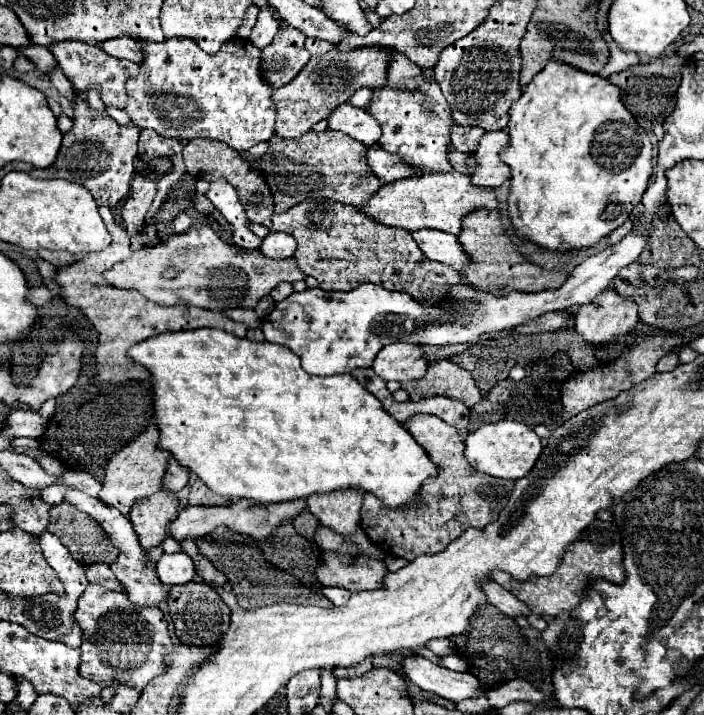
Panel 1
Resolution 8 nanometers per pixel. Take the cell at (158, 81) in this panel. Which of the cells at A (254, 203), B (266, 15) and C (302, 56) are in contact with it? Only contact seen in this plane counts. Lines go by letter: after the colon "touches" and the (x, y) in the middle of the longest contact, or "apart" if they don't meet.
A: touches (226, 143)
B: touches (254, 45)
C: touches (260, 73)

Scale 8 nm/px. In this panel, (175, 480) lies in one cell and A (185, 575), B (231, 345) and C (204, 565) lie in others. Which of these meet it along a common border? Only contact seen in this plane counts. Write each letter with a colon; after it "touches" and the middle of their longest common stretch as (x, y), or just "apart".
A: apart
B: touches (180, 464)
C: apart

